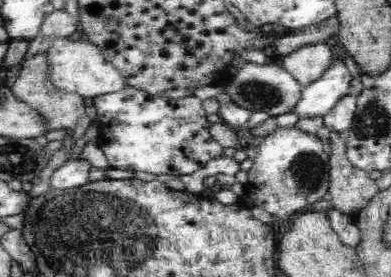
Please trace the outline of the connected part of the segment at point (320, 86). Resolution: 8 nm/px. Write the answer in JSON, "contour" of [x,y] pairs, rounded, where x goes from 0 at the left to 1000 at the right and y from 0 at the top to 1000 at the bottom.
{"contour":[[[852,206],[806,296],[772,314],[772,339],[749,401],[770,430],[826,422],[872,347],[893,339],[898,289],[903,278],[877,213],[854,217]]]}

